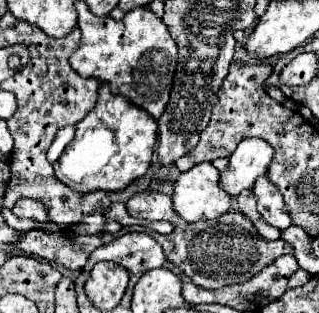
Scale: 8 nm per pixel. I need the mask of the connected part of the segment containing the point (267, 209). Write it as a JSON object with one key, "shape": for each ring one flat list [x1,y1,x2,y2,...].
{"shape":[[268,175,256,179,252,193,258,201,258,213,268,225,274,225,276,229,286,229,292,225,292,217,284,205,284,199,280,197,280,191,276,189,276,185,272,185]]}

